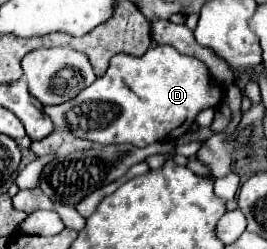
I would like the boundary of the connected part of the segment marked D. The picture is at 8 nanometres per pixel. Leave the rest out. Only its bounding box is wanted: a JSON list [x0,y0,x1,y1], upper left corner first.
[45,45,222,147]

